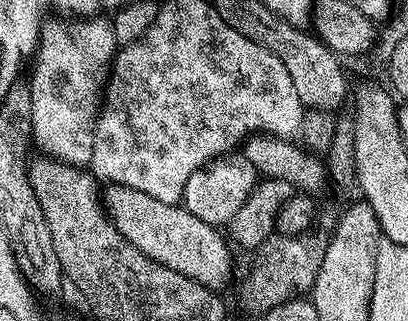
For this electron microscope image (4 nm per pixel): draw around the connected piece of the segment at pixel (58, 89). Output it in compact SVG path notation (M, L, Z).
M53 16L53 19L42 21L41 24L41 36L37 40L37 48L35 51L35 57L33 62L33 75L27 79L27 85L29 87L29 128L31 131L31 142L34 147L37 146L42 155L48 156L50 159L65 162L68 166L80 166L84 167L89 161L91 152L93 151L93 127L97 125L97 115L101 109L103 101L103 95L105 92L105 83L109 80L109 67L113 65L113 55L117 53L119 49L119 43L115 35L113 34L113 24L108 17L105 16L89 16L93 18L81 18L78 22L68 22L65 18L55 18L59 16Z

